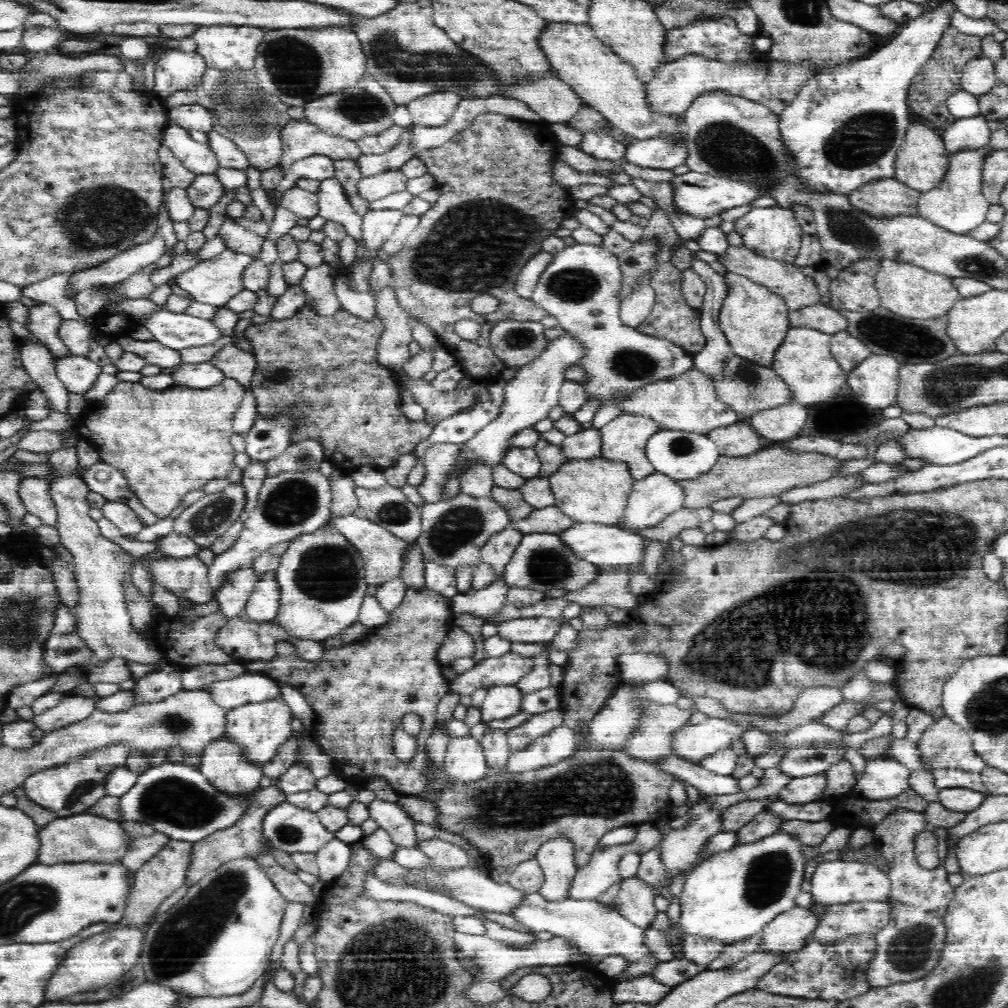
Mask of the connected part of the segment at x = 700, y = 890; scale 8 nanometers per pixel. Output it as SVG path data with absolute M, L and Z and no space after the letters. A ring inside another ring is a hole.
M778 830L764 838L754 839L753 842L737 843L730 850L720 851L707 860L702 860L684 880L679 918L683 934L711 935L711 938L722 939L724 945L734 944L760 933L776 915L794 908L796 899L803 893L805 880L806 860L800 856L802 843L795 839L795 835Z

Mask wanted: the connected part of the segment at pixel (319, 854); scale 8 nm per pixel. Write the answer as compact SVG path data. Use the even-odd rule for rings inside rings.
M334 837L320 850L315 852L319 873L316 875L322 881L330 882L340 877L349 865L352 849L347 842Z

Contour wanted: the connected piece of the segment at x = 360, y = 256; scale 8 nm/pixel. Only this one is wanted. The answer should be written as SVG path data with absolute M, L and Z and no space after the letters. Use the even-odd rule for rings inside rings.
M335 177L320 181L318 190L319 211L318 216L338 222L344 226L347 236L355 240L355 256L352 262L364 263L370 261L374 256L374 251L366 247L364 237L362 237L363 218L352 209L352 205L346 198L343 186Z

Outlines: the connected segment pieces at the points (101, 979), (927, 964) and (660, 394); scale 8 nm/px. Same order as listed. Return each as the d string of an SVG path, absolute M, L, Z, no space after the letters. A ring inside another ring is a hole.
M116 927L79 942L49 978L46 1000L60 1001L86 990L98 990L120 978L134 963L139 962L144 936L144 929L138 927Z
M898 809L890 814L882 822L872 828L875 839L877 839L881 846L879 852L884 857L888 865L888 875L890 876L890 883L892 883L892 890L887 902L890 906L890 922L884 926L880 931L875 933L875 958L870 962L868 968L867 981L871 988L880 988L890 985L903 984L903 982L918 981L927 976L932 970L936 968L939 961L939 956L942 954L944 943L946 942L946 925L944 924L949 902L955 896L955 887L948 883L948 871L944 867L944 861L947 857L947 850L945 840L947 834L941 828L930 826L925 821L924 811L913 812L912 810ZM934 832L937 840L938 856L940 864L932 868L922 867L916 859L915 842L920 833Z
M690 367L684 374L674 375L673 378L657 379L656 382L648 383L643 389L632 390L631 397L627 398L626 403L601 408L593 417L592 426L602 428L625 411L651 416L659 423L661 429L688 430L705 435L718 426L728 426L740 420L734 410L729 409L717 398L712 380L698 367Z

